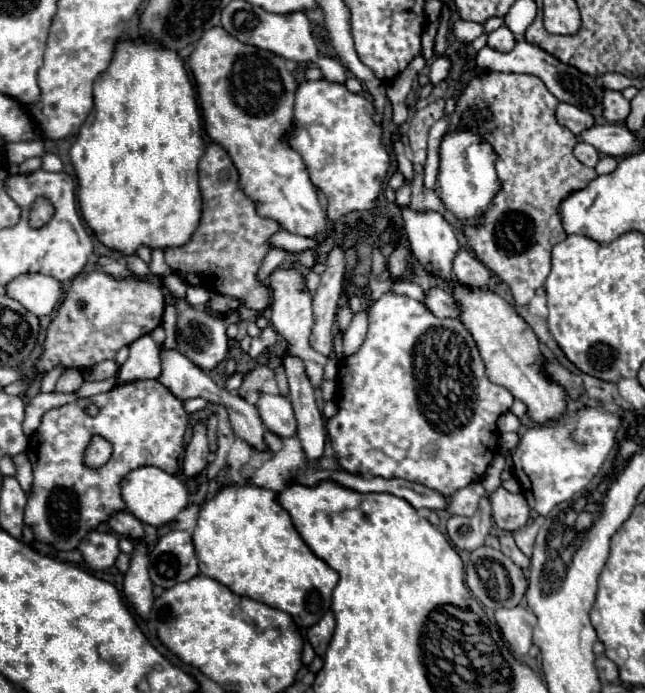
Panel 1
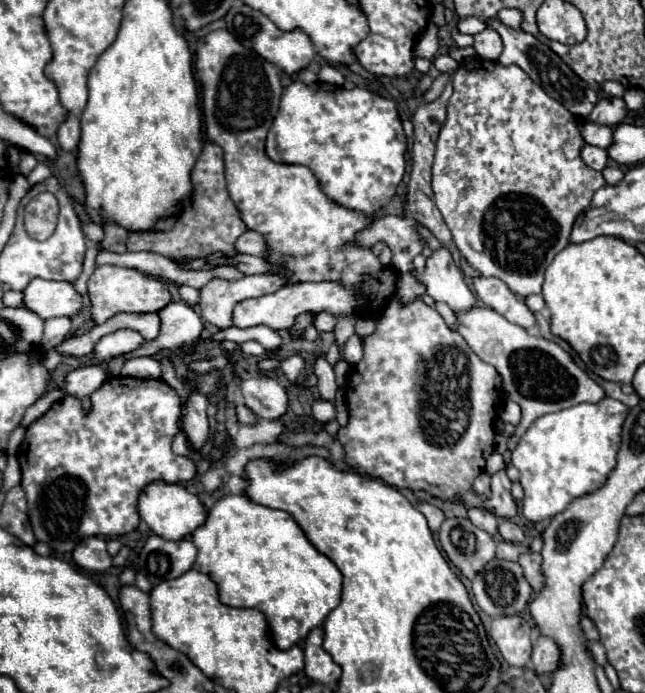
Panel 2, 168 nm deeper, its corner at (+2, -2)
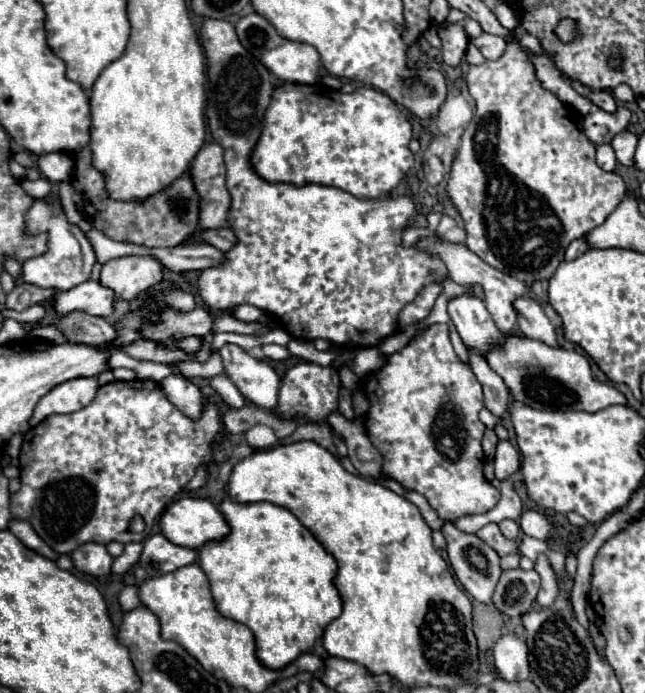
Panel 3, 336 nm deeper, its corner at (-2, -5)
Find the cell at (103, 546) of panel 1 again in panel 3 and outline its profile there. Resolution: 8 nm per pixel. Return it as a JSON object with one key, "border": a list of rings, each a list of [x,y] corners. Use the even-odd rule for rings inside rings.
{"border":[[[96,543],[80,545],[80,549],[76,549],[70,557],[74,567],[88,575],[108,575],[114,561],[114,557],[106,551],[106,547]]]}

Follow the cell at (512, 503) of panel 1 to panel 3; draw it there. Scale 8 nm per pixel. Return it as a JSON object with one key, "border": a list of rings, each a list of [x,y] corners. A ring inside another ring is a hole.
{"border":[[[500,441],[498,447],[496,447],[494,465],[496,465],[496,479],[500,479],[500,481],[508,479],[514,471],[520,469],[518,449],[510,441]]]}

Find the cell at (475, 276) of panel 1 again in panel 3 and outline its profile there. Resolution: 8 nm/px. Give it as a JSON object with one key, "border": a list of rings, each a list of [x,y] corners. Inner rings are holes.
{"border":[[[524,295],[514,299],[514,309],[516,309],[516,327],[532,339],[544,341],[546,345],[556,347],[556,333],[548,317],[544,315],[540,303],[536,303],[532,297]]]}

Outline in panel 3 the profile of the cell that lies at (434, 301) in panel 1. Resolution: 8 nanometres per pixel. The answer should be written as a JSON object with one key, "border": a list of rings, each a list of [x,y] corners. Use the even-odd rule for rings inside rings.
{"border":[[[520,333],[504,335],[500,343],[494,343],[486,353],[486,361],[492,371],[496,371],[514,401],[520,401],[538,411],[602,411],[610,405],[626,405],[626,397],[598,381],[592,375],[590,363],[578,351],[568,351],[562,347],[550,347],[542,341],[528,339]]]}

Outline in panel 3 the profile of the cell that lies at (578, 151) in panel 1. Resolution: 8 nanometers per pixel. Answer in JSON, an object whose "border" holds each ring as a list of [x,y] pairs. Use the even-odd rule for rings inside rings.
{"border":[[[598,145],[598,147],[596,147],[596,163],[598,163],[604,171],[614,171],[614,167],[616,167],[614,149],[612,149],[610,145]]]}

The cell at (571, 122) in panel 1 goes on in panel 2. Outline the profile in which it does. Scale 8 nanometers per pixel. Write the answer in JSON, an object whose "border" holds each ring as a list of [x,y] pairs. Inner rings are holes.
{"border":[[[584,122],[582,124],[582,136],[588,144],[598,146],[598,148],[608,148],[612,146],[612,128],[610,126],[602,126],[602,124],[592,124],[592,122]]]}

